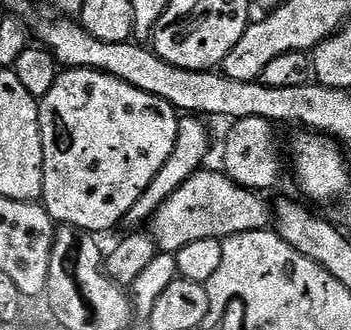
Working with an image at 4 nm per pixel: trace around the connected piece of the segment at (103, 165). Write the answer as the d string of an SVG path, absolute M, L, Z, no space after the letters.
M70 68L58 72L55 87L51 87L51 91L45 97L40 98L39 108L41 110L41 142L43 143L41 203L45 206L45 210L56 224L70 225L93 235L99 235L101 231L107 231L117 223L119 225L124 220L127 211L138 201L139 195L143 195L143 191L147 191L151 179L155 179L155 175L159 175L163 163L167 163L167 155L171 155L177 138L178 110L174 109L171 103L167 103L155 95L147 95L147 91L139 91L139 87L131 87L131 83L123 83L123 79L118 77L100 73L97 69Z

